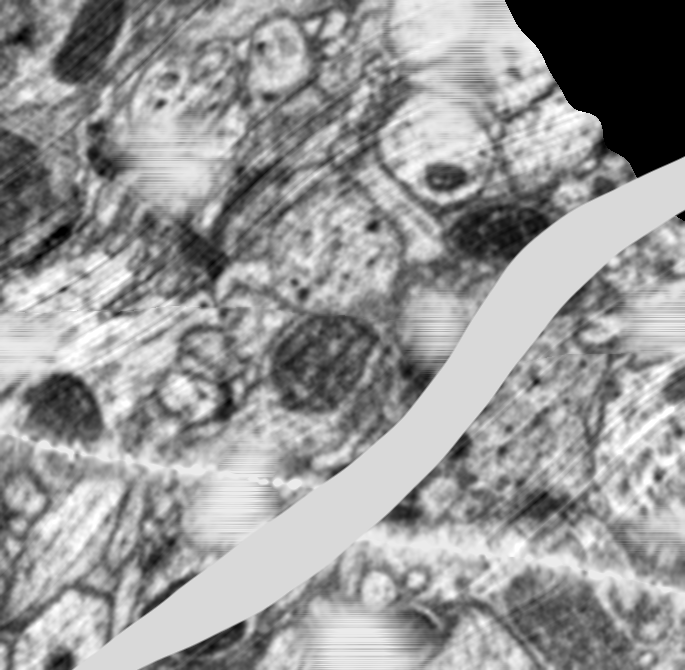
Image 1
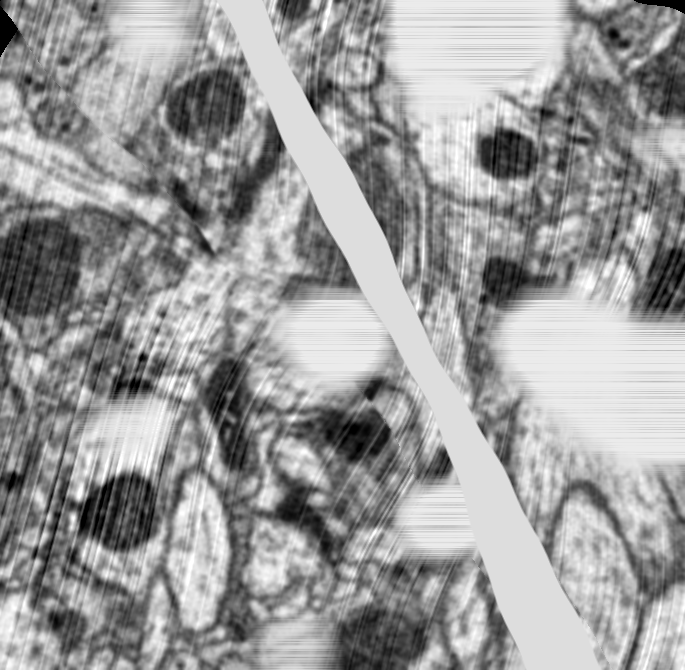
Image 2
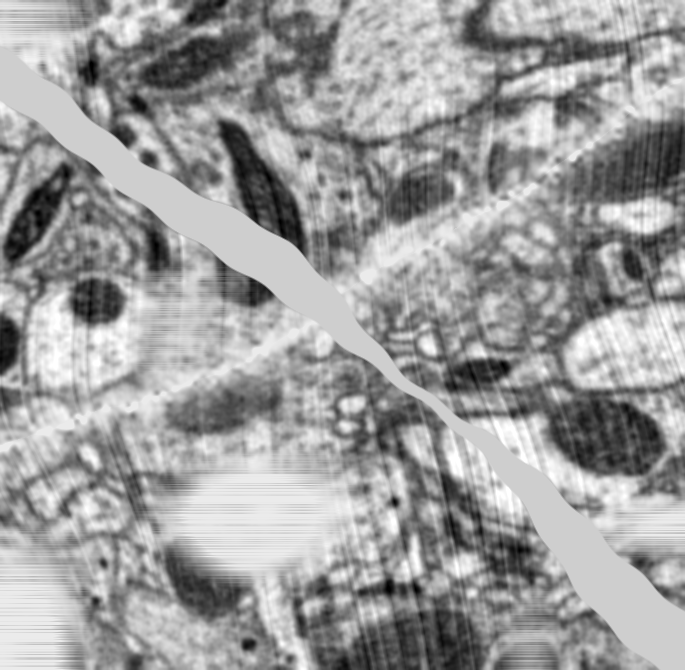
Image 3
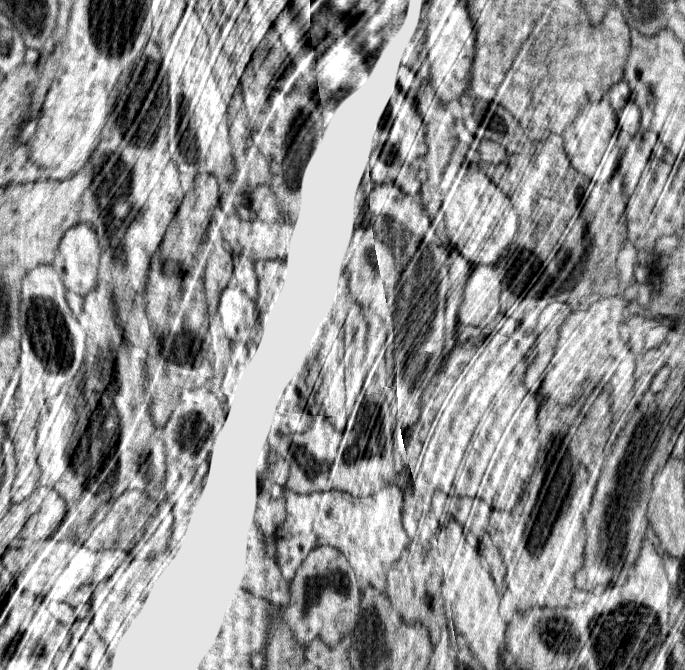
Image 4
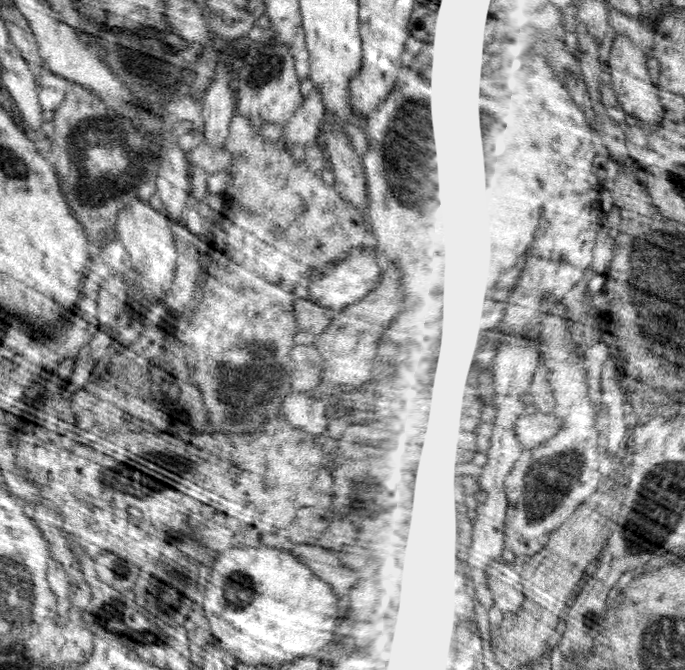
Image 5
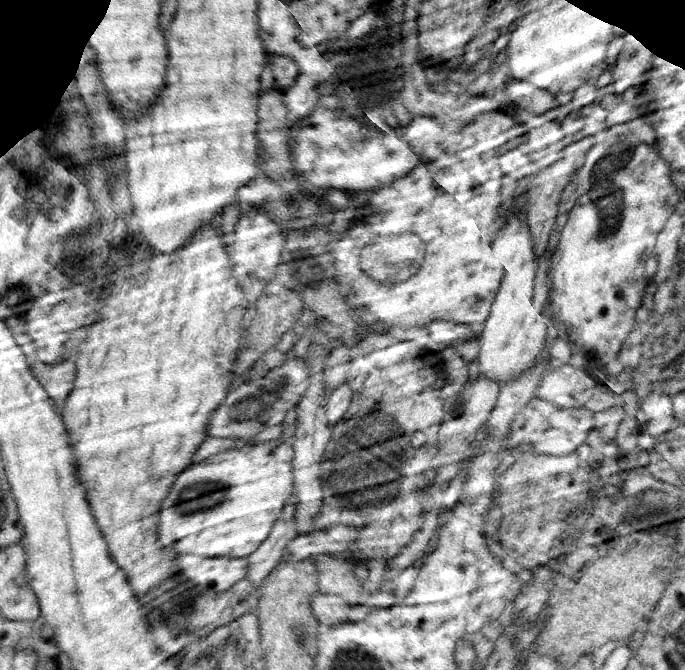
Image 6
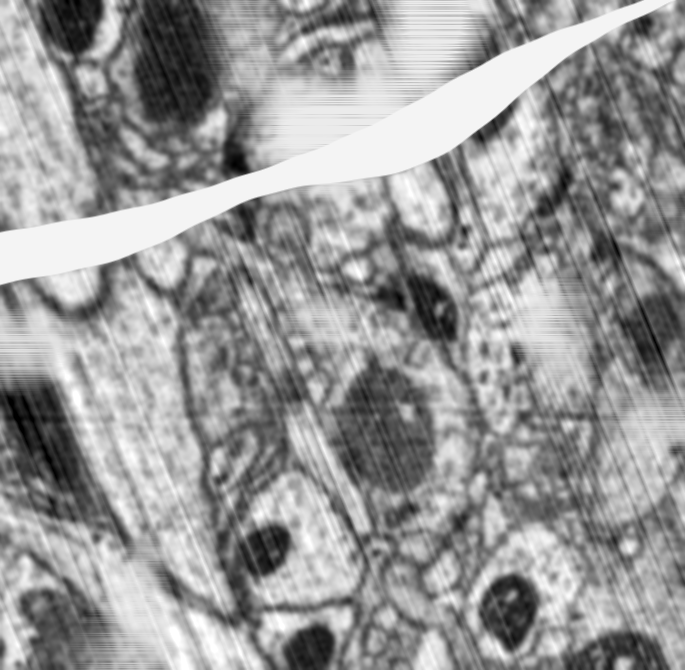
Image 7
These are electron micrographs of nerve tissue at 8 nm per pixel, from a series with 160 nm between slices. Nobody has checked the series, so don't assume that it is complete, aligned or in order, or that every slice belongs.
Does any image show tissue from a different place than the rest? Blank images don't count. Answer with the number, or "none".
4

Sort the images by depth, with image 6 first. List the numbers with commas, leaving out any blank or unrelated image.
6, 7, 2, 3, 5, 1

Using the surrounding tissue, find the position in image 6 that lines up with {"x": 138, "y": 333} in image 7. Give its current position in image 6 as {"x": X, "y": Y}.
{"x": 197, "y": 258}

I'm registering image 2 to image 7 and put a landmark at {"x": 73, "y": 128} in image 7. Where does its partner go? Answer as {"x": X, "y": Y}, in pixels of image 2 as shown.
{"x": 482, "y": 664}

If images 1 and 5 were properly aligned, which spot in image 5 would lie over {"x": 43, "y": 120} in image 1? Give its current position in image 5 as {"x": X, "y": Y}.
{"x": 677, "y": 416}

